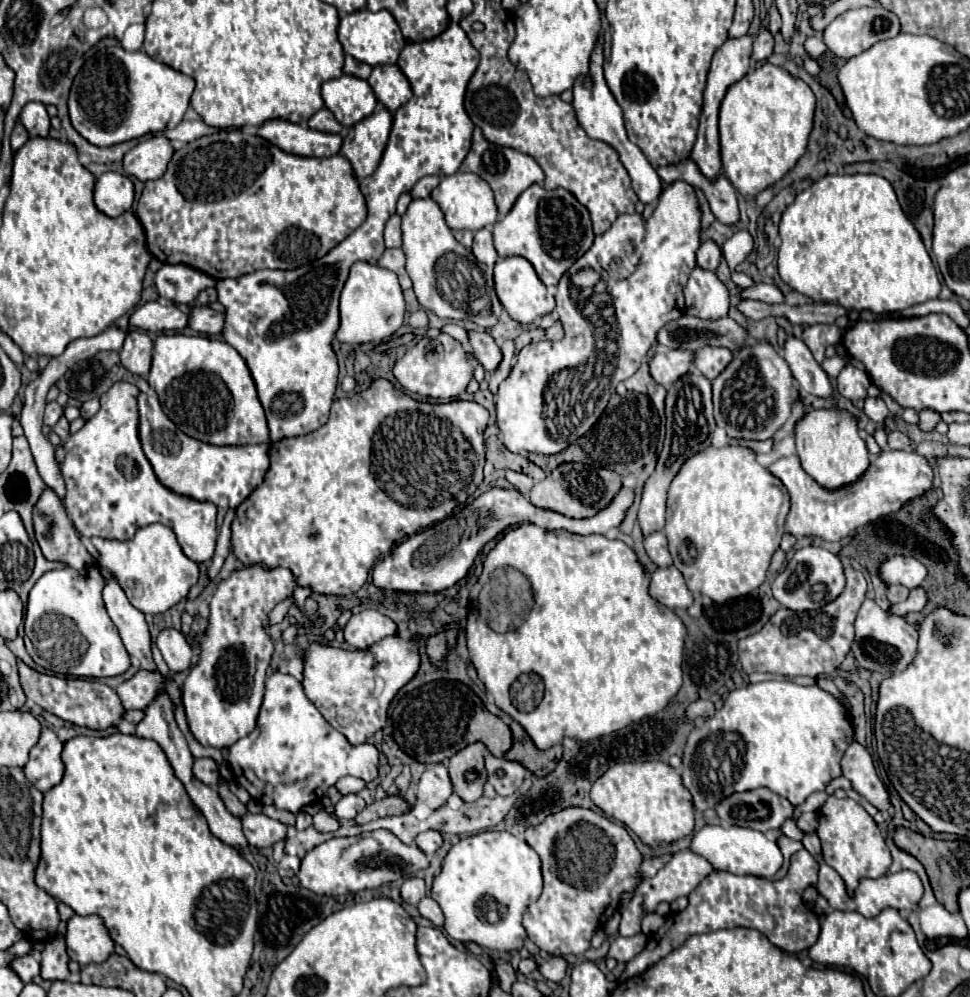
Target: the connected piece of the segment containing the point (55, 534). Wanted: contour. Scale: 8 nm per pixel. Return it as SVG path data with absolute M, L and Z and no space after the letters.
M45 489L41 499L37 501L37 505L33 509L33 523L35 523L35 537L39 541L39 547L49 561L63 561L73 569L83 569L93 563L93 555L81 543L77 529L73 527L71 519L67 517L67 513L61 505L61 499L55 495L53 489Z

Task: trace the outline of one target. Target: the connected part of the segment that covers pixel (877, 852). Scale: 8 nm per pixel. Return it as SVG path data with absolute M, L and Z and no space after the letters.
M829 797L819 815L821 817L819 817L819 825L817 825L817 835L823 845L825 863L831 865L841 875L849 897L853 897L853 891L859 887L861 879L877 879L887 873L887 869L891 865L891 855L889 855L887 843L885 843L877 823L861 807L859 801Z

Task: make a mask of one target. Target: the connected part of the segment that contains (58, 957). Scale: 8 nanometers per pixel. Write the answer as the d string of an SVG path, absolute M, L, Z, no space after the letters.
M57 935L51 941L47 941L45 951L41 953L41 979L65 981L69 977L67 961L69 957L65 953L65 939L63 935Z

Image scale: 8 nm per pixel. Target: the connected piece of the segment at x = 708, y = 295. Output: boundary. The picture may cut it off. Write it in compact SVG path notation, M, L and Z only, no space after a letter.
M695 267L689 283L685 285L685 311L687 315L717 321L729 315L729 293L727 287L717 279L715 273Z

